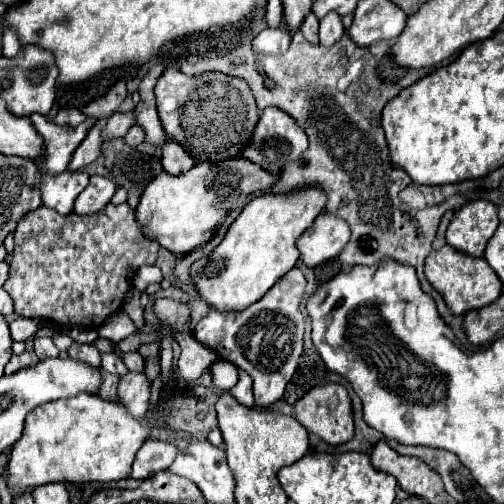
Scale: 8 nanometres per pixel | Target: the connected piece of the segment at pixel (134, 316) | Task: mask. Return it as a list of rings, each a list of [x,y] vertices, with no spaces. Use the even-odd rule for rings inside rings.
[[[133,288],[133,290],[127,294],[127,300],[125,300],[125,304],[123,304],[125,312],[131,316],[131,320],[135,322],[137,328],[141,328],[141,326],[145,324],[145,320],[143,320],[143,308],[141,308],[141,304],[139,304],[139,296],[141,296],[141,292]]]

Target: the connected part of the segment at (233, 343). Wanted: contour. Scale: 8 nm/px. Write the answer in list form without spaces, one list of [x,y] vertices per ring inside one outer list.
[[[295,266],[255,304],[235,314],[209,310],[209,314],[193,330],[197,342],[213,348],[217,356],[223,354],[227,362],[245,370],[253,378],[253,394],[259,408],[269,408],[283,398],[285,386],[293,378],[299,356],[303,354],[305,320],[299,306],[305,284],[303,272]]]

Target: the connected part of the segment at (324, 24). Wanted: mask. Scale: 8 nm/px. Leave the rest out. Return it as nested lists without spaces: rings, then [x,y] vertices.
[[[329,12],[319,24],[319,38],[321,38],[323,48],[337,44],[339,38],[343,36],[343,32],[345,30],[343,30],[343,24],[341,24],[341,16],[335,14],[335,12]]]

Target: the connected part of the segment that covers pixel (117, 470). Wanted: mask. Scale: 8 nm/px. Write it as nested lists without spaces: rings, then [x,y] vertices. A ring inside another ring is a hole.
[[[91,394],[41,404],[27,416],[23,436],[13,444],[5,466],[11,496],[17,498],[53,482],[89,484],[127,478],[137,450],[149,436],[147,422],[151,420],[133,418],[119,402],[107,402]]]

